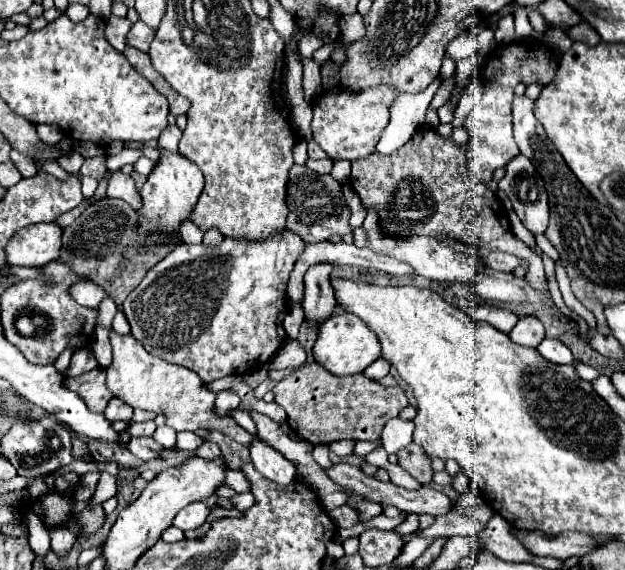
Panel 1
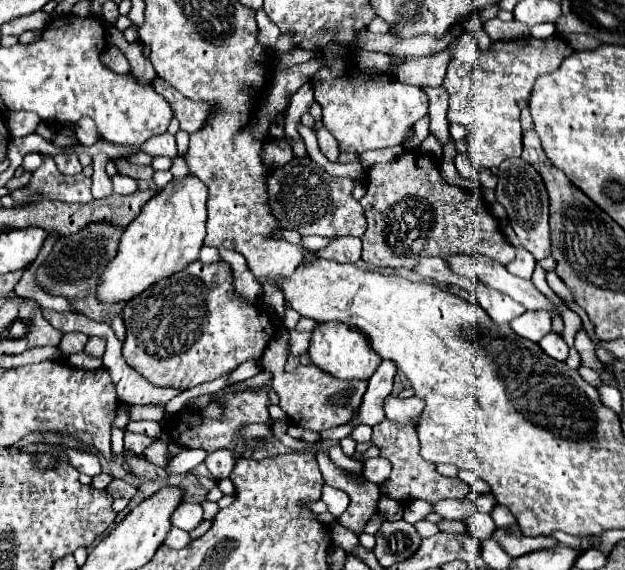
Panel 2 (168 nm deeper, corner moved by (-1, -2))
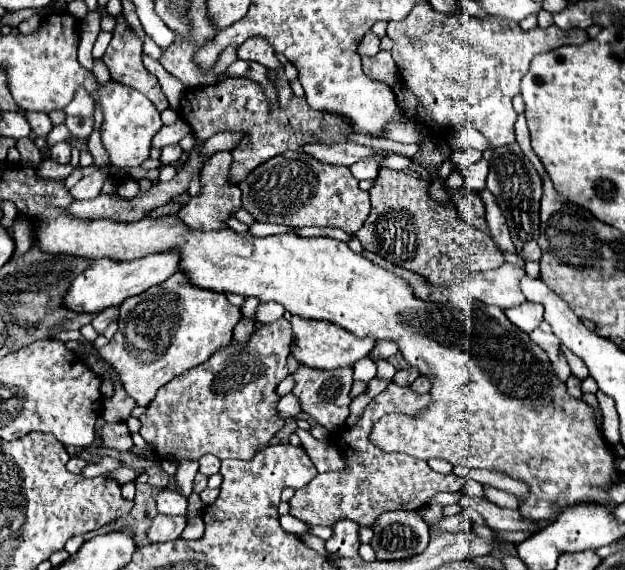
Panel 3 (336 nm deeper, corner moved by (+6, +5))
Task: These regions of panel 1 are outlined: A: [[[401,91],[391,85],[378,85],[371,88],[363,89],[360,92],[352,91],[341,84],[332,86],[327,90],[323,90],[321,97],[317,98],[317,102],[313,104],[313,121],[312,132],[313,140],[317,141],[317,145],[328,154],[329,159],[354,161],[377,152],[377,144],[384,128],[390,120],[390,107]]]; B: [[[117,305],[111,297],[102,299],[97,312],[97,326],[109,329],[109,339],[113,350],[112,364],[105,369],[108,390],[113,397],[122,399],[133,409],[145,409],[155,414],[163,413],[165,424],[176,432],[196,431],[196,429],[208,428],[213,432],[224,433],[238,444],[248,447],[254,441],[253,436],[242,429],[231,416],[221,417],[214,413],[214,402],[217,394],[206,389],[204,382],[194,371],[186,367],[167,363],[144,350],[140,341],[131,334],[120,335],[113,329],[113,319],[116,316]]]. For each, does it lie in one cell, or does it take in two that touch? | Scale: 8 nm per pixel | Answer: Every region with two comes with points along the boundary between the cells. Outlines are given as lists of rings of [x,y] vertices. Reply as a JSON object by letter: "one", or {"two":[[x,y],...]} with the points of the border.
{"A":"one","B":"one"}

